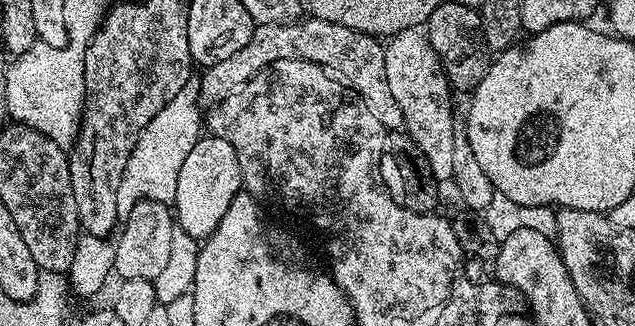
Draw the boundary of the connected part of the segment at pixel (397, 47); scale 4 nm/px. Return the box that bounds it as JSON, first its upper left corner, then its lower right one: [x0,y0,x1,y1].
[383,27,458,182]

